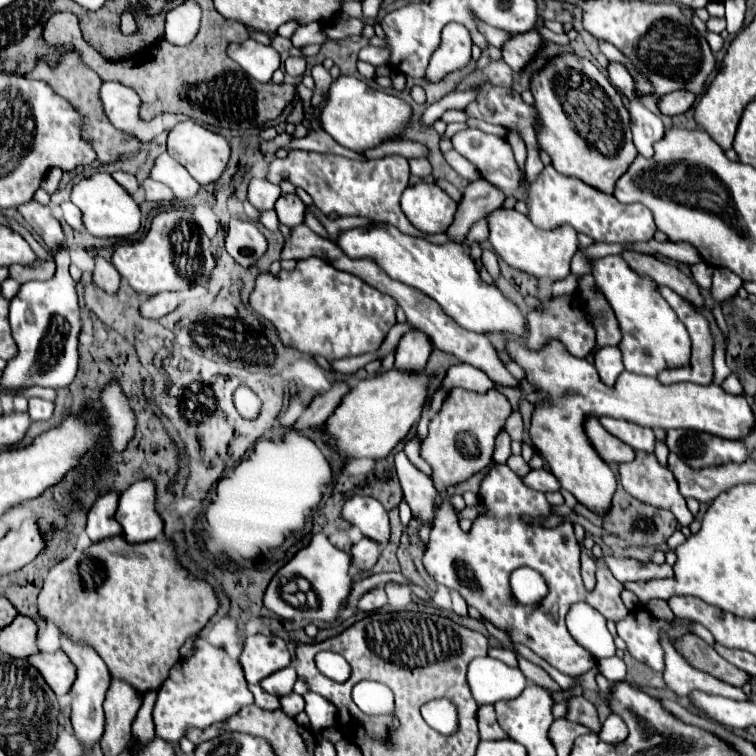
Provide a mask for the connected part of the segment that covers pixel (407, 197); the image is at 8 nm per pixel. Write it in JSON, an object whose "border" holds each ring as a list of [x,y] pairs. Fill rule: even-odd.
{"border":[[[420,182],[402,194],[402,210],[406,218],[422,232],[444,232],[456,214],[456,202],[436,184]]]}

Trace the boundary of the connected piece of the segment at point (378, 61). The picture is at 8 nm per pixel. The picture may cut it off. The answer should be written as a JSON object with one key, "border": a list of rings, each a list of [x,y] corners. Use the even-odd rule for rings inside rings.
{"border":[[[366,46],[358,54],[358,60],[370,63],[372,66],[388,66],[388,58],[390,58],[388,48],[374,48],[374,46]]]}

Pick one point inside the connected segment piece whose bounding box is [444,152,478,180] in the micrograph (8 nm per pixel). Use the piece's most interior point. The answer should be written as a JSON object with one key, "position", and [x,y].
{"position":[457,162]}

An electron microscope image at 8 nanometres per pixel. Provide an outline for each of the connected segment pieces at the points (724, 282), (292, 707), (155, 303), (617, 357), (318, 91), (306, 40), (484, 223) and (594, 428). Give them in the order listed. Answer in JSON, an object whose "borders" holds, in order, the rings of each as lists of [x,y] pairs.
{"borders":[[[[715,268],[714,271],[716,272],[712,276],[711,294],[714,298],[715,306],[712,313],[718,326],[722,328],[724,338],[728,338],[728,325],[720,304],[737,293],[738,289],[742,287],[743,280],[726,268]]],[[[294,692],[290,696],[284,696],[279,698],[280,709],[290,717],[295,717],[304,710],[305,702],[301,695]]],[[[160,292],[160,294],[150,296],[148,300],[142,302],[140,314],[146,318],[152,318],[152,320],[160,320],[162,316],[176,310],[178,304],[180,304],[180,298],[176,292]]],[[[612,346],[600,348],[600,350],[596,352],[594,364],[596,364],[596,370],[598,370],[598,374],[600,374],[600,380],[602,380],[606,386],[614,386],[616,378],[624,372],[622,354],[620,354],[618,348],[612,348]]],[[[322,64],[315,65],[311,70],[311,76],[315,81],[315,89],[311,98],[313,107],[318,107],[324,102],[326,94],[332,83],[332,77]]],[[[308,24],[308,26],[300,26],[294,32],[294,36],[290,38],[290,42],[294,44],[294,48],[302,50],[308,44],[322,44],[322,42],[326,42],[326,34],[324,34],[320,24]]],[[[482,218],[474,224],[474,228],[470,228],[470,234],[468,234],[468,244],[472,244],[474,240],[488,240],[488,220]]],[[[586,416],[584,422],[584,432],[590,440],[590,444],[596,448],[596,452],[606,460],[606,462],[632,462],[634,460],[634,450],[628,448],[622,440],[616,440],[614,436],[608,436],[604,428],[600,428],[600,422],[596,416]]]]}

